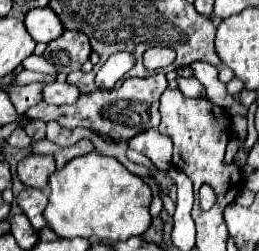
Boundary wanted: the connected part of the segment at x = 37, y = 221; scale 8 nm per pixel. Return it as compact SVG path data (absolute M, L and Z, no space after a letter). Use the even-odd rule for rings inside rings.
M24 188L24 190L16 196L16 202L18 202L18 206L20 206L22 212L28 216L30 224L32 224L36 230L40 230L40 228L46 226L42 212L44 212L44 208L46 208L46 204L48 204L48 196L46 196L44 190Z

